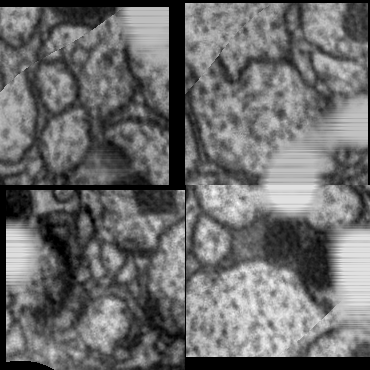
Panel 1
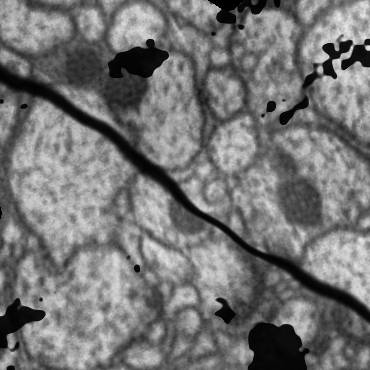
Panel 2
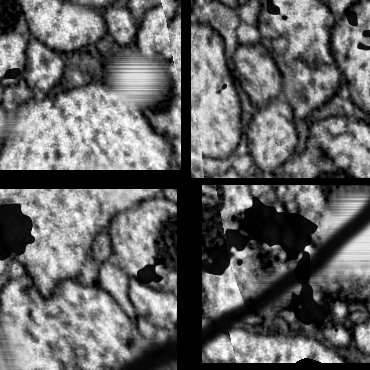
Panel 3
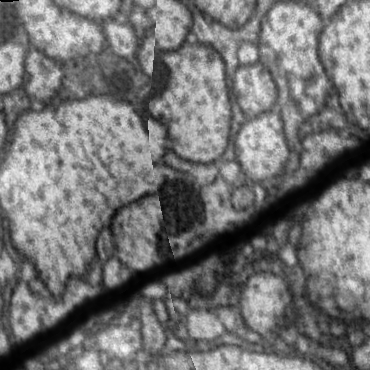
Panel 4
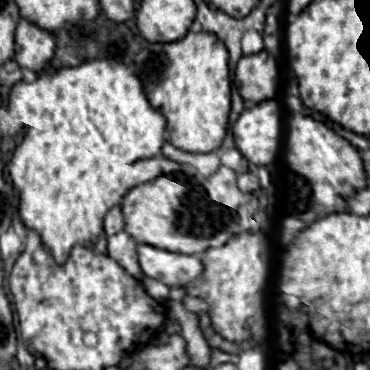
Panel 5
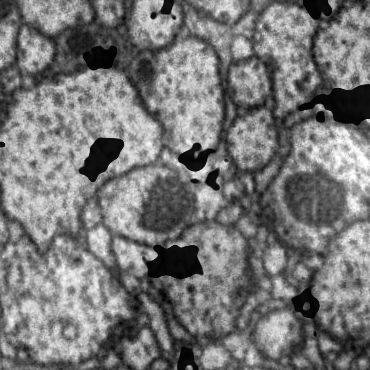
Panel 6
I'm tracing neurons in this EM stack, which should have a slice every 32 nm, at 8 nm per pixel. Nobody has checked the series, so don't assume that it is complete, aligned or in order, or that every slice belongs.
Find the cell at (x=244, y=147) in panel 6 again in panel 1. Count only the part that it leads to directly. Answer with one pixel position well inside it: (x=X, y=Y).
(x=65, y=143)

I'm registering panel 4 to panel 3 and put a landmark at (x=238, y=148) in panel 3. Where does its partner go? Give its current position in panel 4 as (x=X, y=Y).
(x=226, y=155)

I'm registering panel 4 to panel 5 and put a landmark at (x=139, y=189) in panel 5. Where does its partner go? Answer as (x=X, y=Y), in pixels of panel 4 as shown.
(x=126, y=210)

